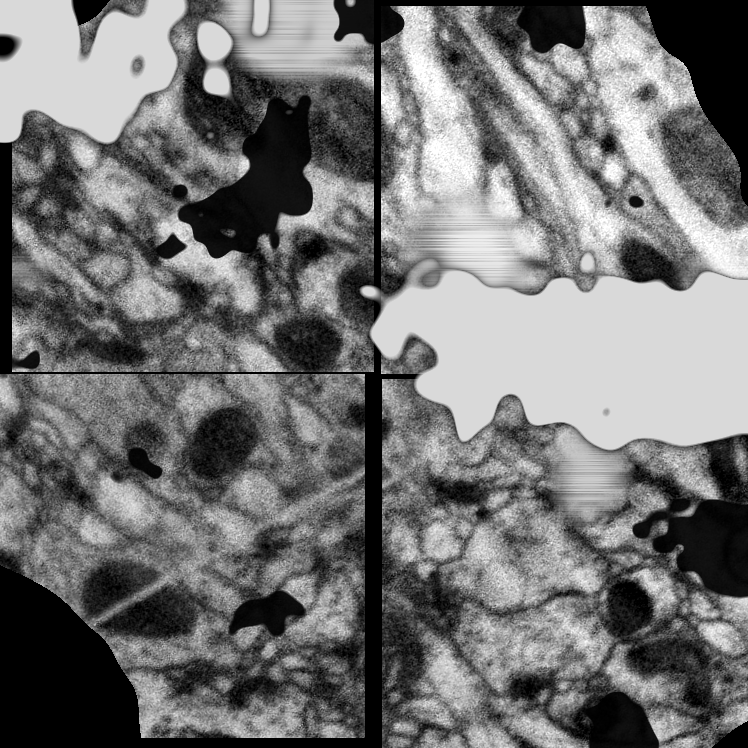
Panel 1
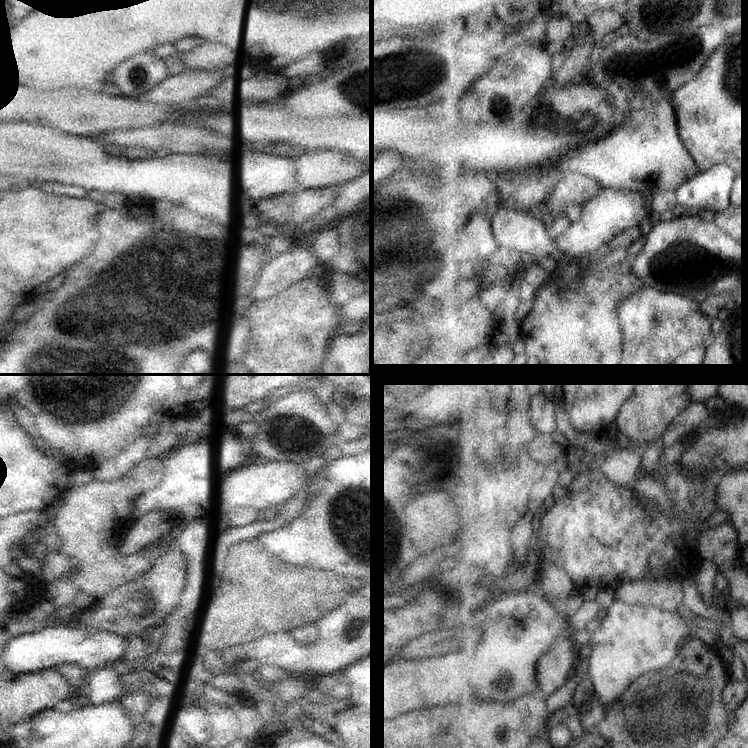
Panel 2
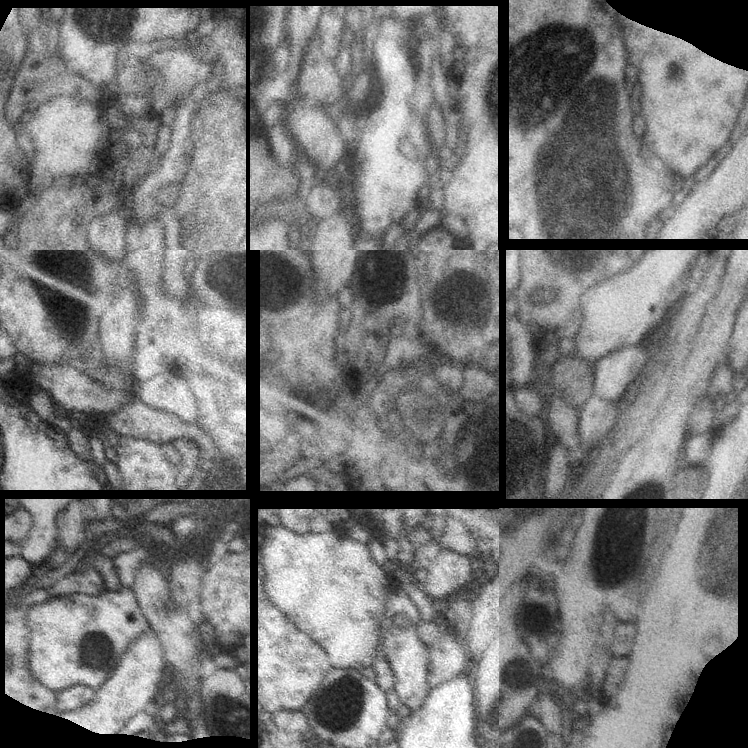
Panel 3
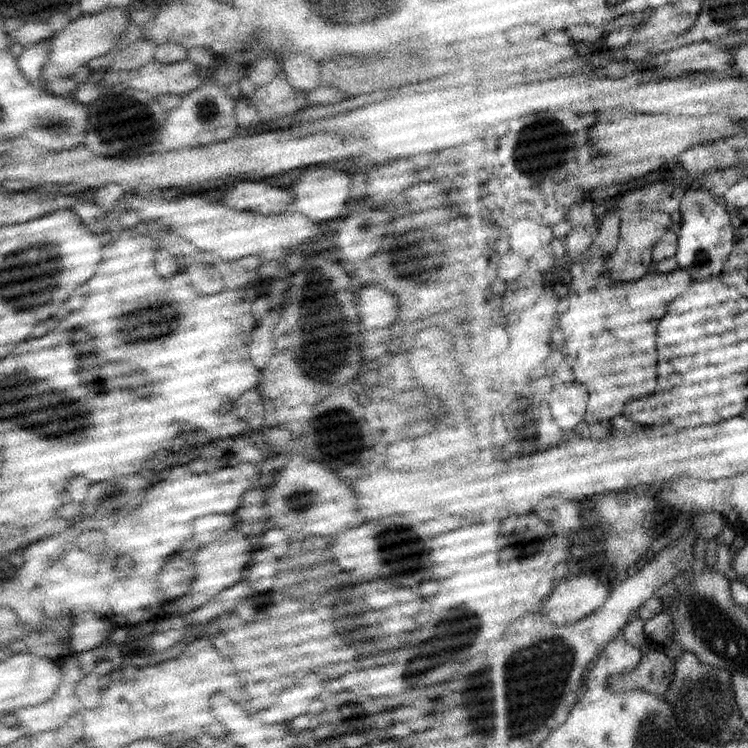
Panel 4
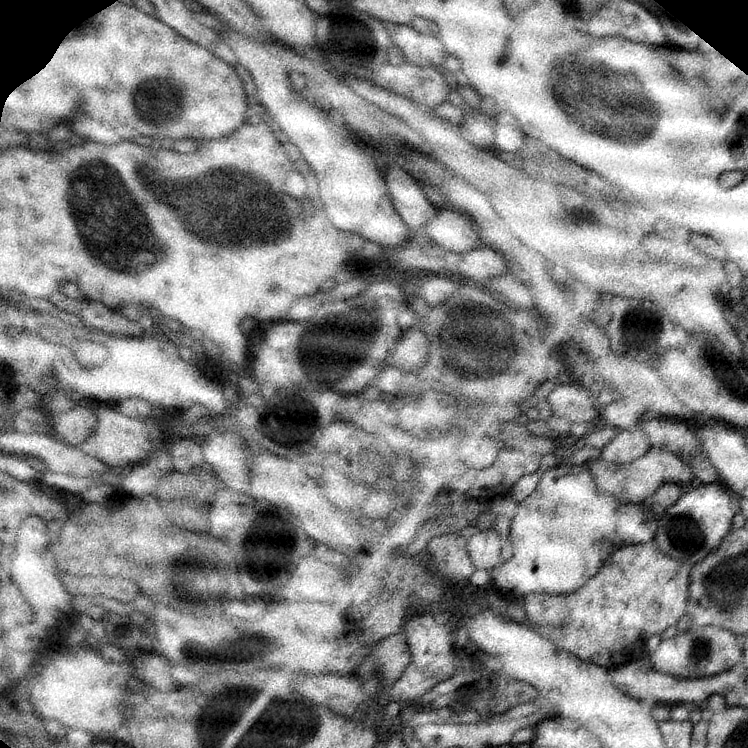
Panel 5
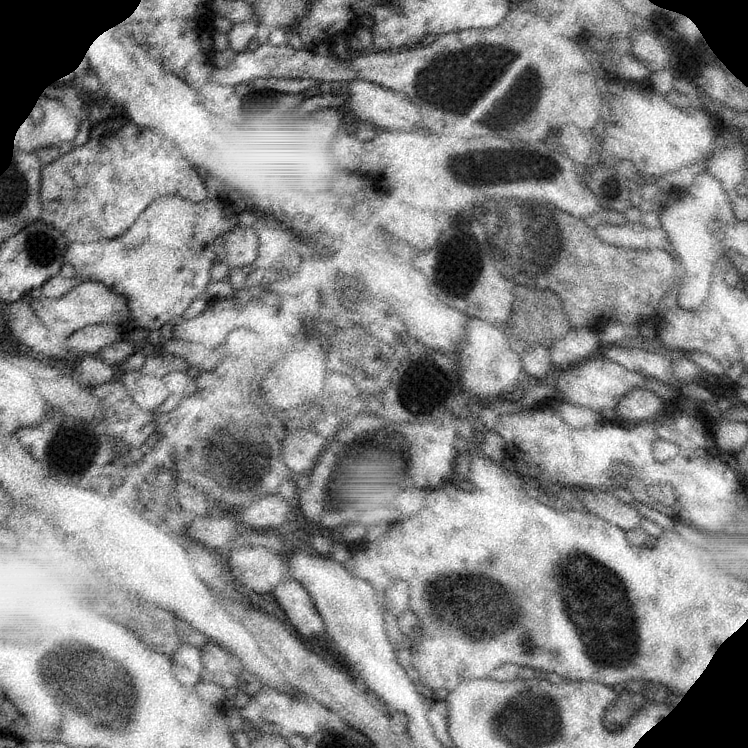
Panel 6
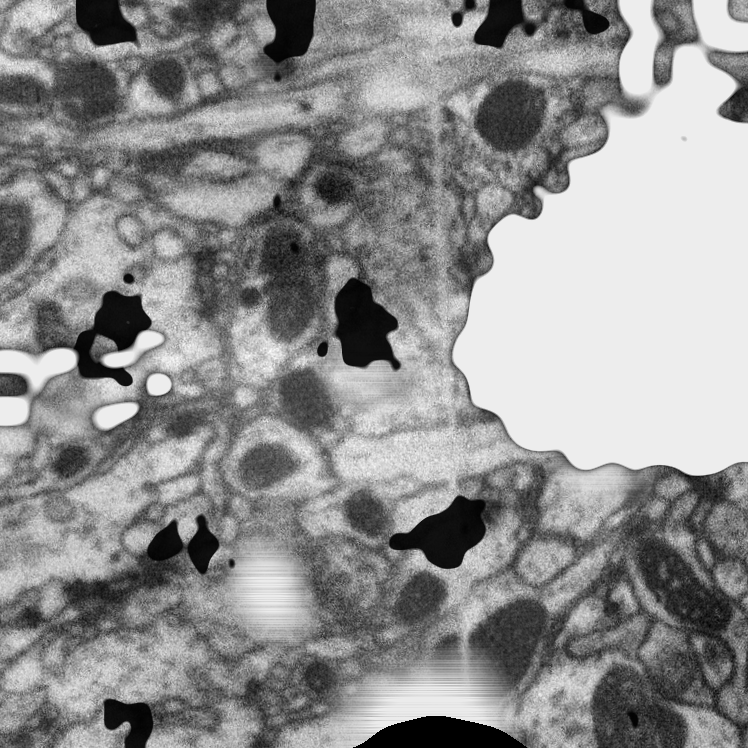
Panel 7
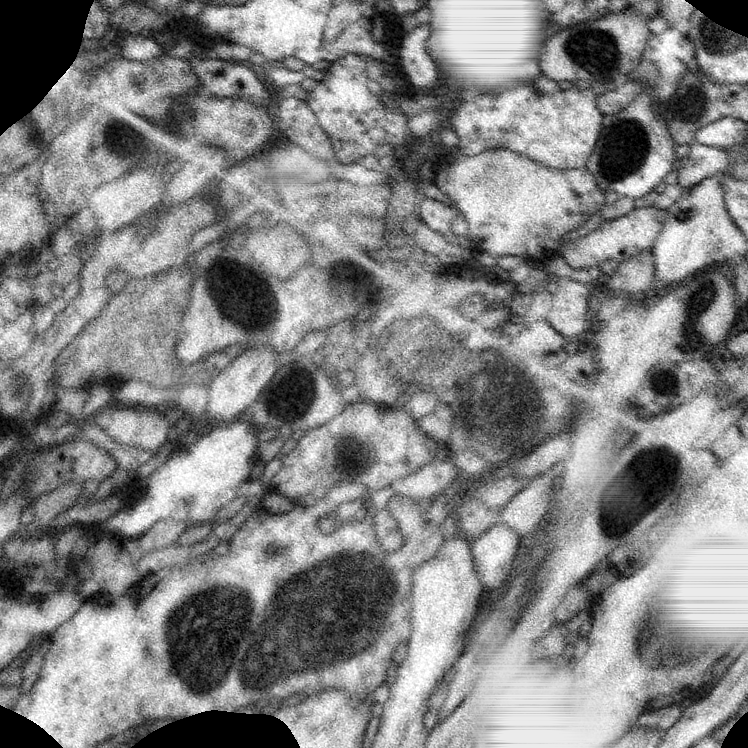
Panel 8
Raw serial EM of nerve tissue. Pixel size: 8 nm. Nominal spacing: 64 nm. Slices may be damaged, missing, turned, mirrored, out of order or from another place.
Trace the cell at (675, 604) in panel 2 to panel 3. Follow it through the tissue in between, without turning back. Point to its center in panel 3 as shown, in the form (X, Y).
(70, 537)

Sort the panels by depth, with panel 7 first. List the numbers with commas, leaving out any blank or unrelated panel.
7, 4, 6, 5, 1, 3, 8, 2

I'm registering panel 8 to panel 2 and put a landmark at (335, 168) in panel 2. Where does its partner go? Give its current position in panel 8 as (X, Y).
(536, 496)

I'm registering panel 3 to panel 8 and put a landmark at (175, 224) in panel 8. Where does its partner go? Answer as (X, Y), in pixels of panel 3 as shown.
(158, 263)

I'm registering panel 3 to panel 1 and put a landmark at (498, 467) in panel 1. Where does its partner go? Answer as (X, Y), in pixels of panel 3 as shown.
(389, 520)

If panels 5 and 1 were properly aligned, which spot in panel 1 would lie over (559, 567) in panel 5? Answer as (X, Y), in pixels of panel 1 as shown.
(500, 587)

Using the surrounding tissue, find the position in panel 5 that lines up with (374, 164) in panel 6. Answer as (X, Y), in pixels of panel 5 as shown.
(359, 642)

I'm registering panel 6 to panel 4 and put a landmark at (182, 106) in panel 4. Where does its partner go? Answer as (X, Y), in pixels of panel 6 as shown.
(292, 730)

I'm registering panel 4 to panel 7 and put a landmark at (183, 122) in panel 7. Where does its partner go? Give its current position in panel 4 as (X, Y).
(219, 157)

